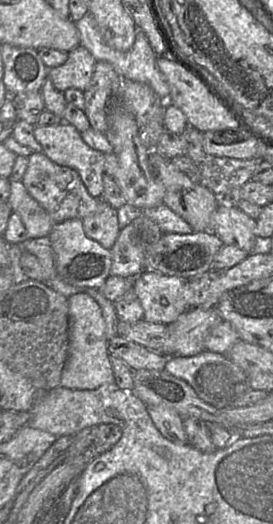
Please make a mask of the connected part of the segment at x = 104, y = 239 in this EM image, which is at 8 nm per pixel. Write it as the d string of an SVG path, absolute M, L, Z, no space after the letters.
M106 202L100 209L82 219L83 229L87 237L111 250L120 232L117 210Z

